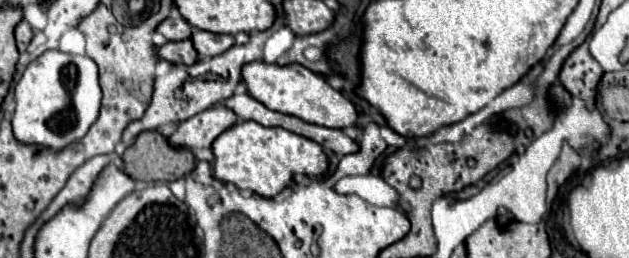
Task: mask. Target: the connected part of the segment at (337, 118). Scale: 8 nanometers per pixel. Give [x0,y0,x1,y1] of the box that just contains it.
[242,61,358,129]

